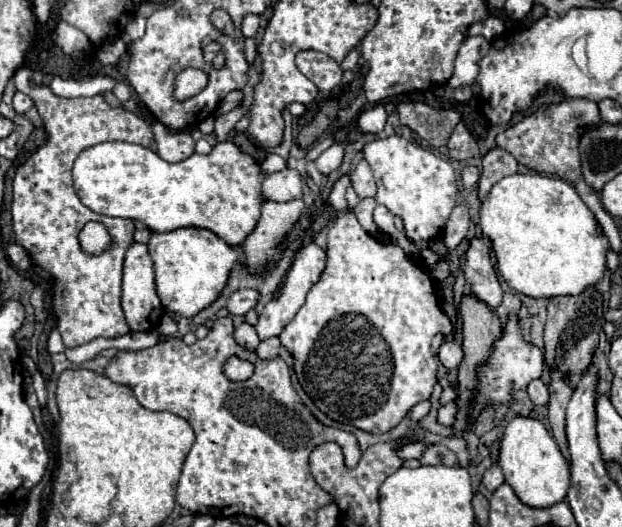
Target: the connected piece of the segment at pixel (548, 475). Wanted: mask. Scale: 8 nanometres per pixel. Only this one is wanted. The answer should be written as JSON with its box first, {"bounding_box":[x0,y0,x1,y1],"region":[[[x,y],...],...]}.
{"bounding_box":[498,416,570,508],"region":[[[514,416],[504,428],[504,436],[500,440],[500,456],[498,464],[504,470],[504,480],[512,486],[516,496],[534,508],[546,508],[566,498],[570,486],[570,470],[568,462],[562,456],[558,444],[546,426],[528,416]]]}

